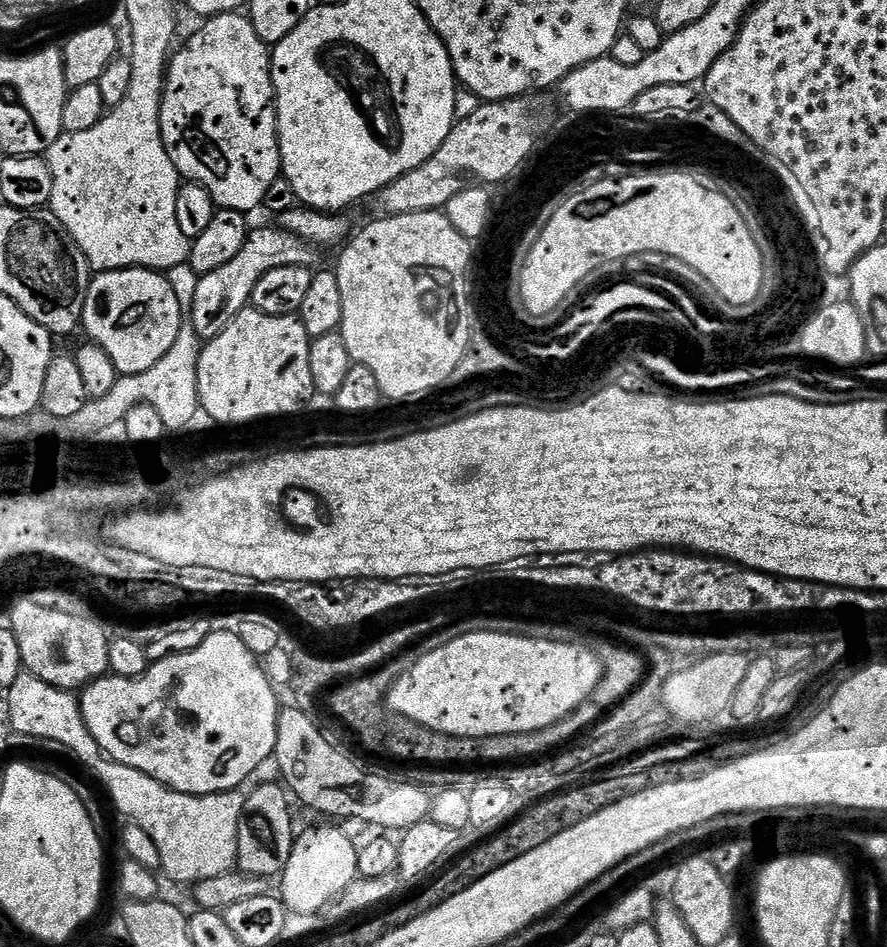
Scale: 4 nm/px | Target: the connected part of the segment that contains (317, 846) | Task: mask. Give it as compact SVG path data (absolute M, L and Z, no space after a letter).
M343 827L336 828L308 828L296 837L296 844L292 847L290 862L286 862L286 870L282 874L284 880L284 892L282 899L289 913L300 916L312 916L337 901L351 883L357 880L356 858L358 855L357 845L352 845L353 837L345 832Z

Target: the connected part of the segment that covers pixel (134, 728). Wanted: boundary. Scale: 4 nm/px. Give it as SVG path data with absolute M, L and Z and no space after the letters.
M213 630L192 652L183 652L177 656L167 656L165 660L157 660L149 663L148 669L140 676L118 676L109 674L95 680L93 684L83 689L79 697L80 712L84 715L86 726L90 730L93 738L100 744L103 752L111 756L119 764L130 766L158 782L162 782L166 787L178 790L182 794L191 796L209 796L219 792L235 792L243 789L244 783L263 766L264 763L273 759L276 751L276 739L278 738L278 718L282 711L282 704L276 701L277 689L271 680L268 679L267 672L264 671L261 661L253 652L244 645L242 638L238 638L234 633L227 630Z

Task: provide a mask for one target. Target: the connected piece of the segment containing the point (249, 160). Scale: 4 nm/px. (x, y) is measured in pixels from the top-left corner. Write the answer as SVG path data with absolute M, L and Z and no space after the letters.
M239 11L209 16L201 24L184 45L175 49L166 69L164 100L160 104L162 142L170 162L185 181L201 184L220 208L252 214L263 205L266 190L282 175L270 48L258 38L251 19Z

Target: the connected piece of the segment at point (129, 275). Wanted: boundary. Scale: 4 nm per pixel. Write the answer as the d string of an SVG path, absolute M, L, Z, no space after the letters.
M119 268L116 272L101 272L92 277L84 303L82 332L88 335L86 337L91 343L110 354L120 376L138 375L150 370L174 345L179 328L186 320L185 313L180 313L180 296L164 276L167 275L151 268Z

